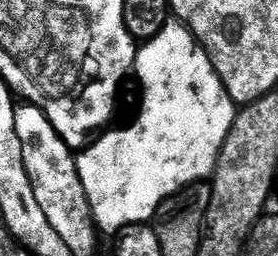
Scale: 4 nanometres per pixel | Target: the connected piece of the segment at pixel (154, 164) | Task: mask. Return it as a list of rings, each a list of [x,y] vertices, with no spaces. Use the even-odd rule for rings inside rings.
[[[178,19],[164,21],[161,31],[152,41],[144,41],[138,46],[133,73],[139,76],[139,85],[143,88],[139,118],[124,129],[104,132],[95,139],[100,141],[92,140],[75,159],[89,199],[91,218],[95,220],[96,230],[103,235],[117,234],[126,225],[150,222],[167,198],[187,185],[206,182],[212,176],[237,112],[237,106],[225,91],[209,55]]]

